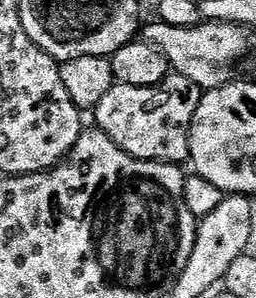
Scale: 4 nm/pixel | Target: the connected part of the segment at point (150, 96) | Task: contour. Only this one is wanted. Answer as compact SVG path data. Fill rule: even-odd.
M172 72L160 85L129 87L118 83L97 103L94 124L121 151L146 161L179 165L191 155L191 120L199 106L201 90L181 74Z

